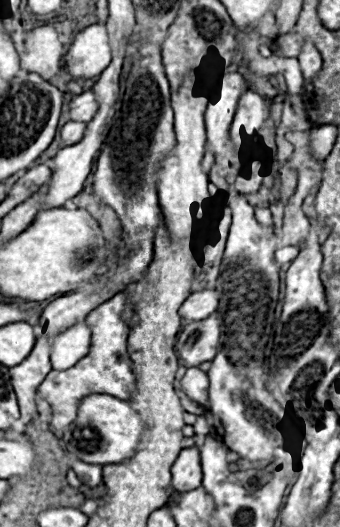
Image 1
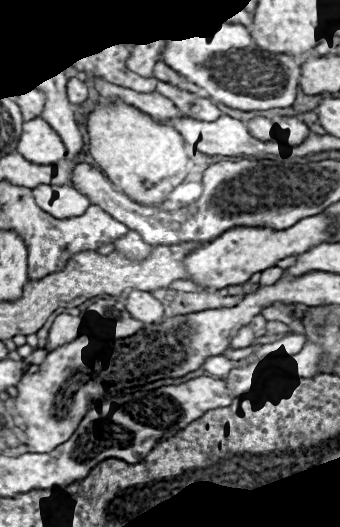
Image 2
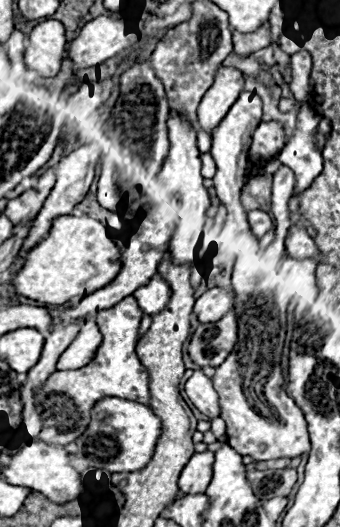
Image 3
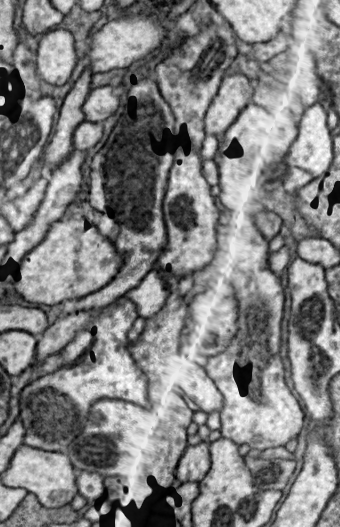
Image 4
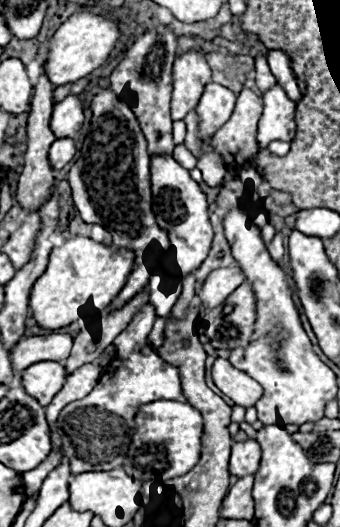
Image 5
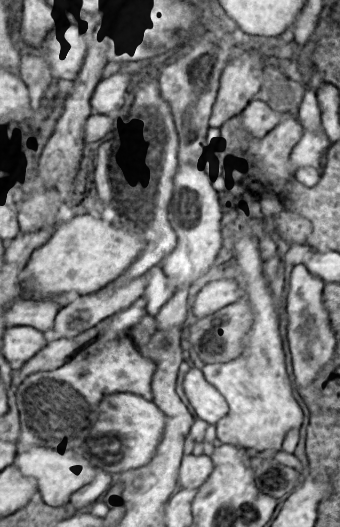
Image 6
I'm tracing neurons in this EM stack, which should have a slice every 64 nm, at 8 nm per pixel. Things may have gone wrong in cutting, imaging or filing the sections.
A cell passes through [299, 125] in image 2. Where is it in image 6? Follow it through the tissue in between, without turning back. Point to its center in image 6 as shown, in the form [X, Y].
[111, 93]

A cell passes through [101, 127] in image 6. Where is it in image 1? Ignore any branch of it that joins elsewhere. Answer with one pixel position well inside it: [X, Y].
[70, 132]

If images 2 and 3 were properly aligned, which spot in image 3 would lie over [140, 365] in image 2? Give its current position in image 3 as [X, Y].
[262, 331]

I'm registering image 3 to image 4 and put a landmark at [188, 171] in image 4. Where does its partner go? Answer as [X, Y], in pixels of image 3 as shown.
[183, 161]

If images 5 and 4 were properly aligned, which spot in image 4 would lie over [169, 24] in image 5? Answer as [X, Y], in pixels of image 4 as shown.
[228, 38]

